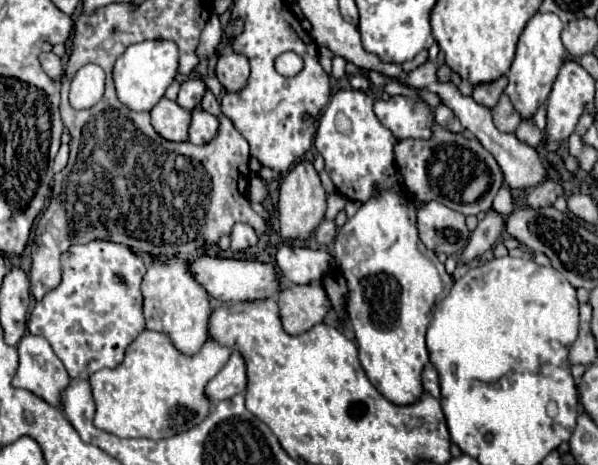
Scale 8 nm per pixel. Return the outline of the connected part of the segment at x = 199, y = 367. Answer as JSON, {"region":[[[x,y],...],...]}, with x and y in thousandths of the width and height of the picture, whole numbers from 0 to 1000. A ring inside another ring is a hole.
{"region":[[[241,710],[211,748],[207,774],[191,796],[164,796],[147,822],[161,869],[157,916],[201,942],[271,946],[334,912],[351,886],[341,830],[385,770],[378,744],[348,731],[324,766],[301,761],[271,714]]]}

